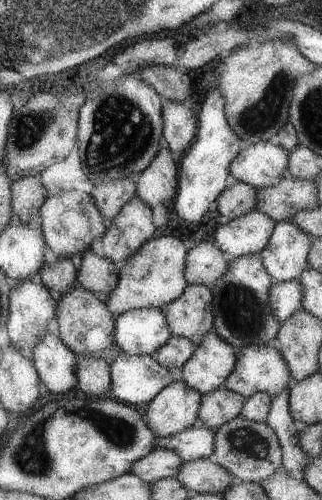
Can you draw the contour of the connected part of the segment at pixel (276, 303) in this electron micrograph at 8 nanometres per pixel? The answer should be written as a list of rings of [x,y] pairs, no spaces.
[[[296,280],[289,282],[274,282],[269,291],[269,306],[273,308],[275,318],[284,321],[303,309],[303,287]]]

